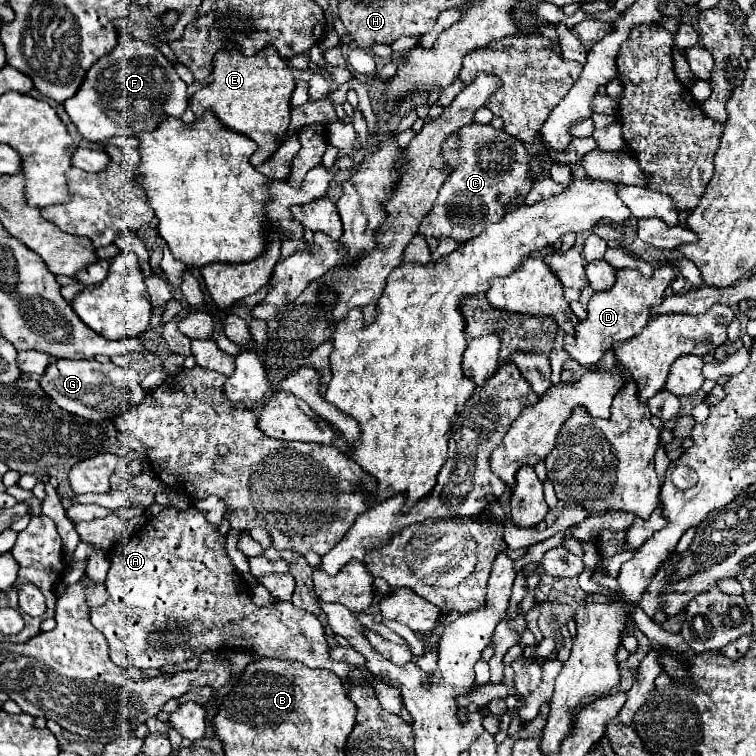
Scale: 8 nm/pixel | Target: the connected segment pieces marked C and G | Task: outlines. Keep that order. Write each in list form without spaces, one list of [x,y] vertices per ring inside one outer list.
[[[489,124],[465,126],[443,144],[443,154],[451,166],[451,174],[441,186],[435,206],[419,226],[419,232],[423,236],[437,236],[437,238],[451,236],[457,242],[465,242],[469,238],[479,236],[489,224],[499,222],[505,216],[507,200],[512,200],[513,196],[521,196],[519,204],[515,204],[513,208],[525,203],[525,196],[533,185],[529,179],[529,152],[523,146],[523,142],[519,142],[517,138],[511,138],[511,134],[507,134],[505,130],[495,130]]]
[[[55,360],[45,370],[41,386],[63,410],[87,420],[113,420],[145,396],[135,370],[115,366],[113,362],[101,364],[97,360]]]

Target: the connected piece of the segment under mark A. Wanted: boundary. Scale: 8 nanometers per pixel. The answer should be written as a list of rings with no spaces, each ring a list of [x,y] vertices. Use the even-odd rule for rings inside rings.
[[[165,508],[161,510],[157,516],[151,516],[143,526],[141,530],[137,530],[133,536],[129,536],[123,544],[117,544],[111,552],[111,568],[109,568],[109,574],[107,574],[107,580],[105,580],[105,588],[107,588],[107,602],[101,604],[101,606],[93,606],[91,608],[91,622],[97,630],[103,632],[107,644],[109,644],[109,656],[111,660],[121,666],[121,668],[139,668],[139,670],[149,670],[149,668],[163,668],[167,664],[181,664],[189,658],[195,658],[195,656],[201,656],[205,650],[225,650],[225,648],[243,648],[243,650],[251,650],[259,656],[267,656],[267,658],[279,658],[279,660],[297,660],[309,668],[327,668],[327,670],[333,670],[341,680],[347,678],[349,674],[349,664],[339,664],[339,662],[333,662],[329,660],[327,652],[329,652],[329,646],[327,646],[327,640],[325,640],[325,630],[323,630],[323,624],[319,622],[319,618],[315,618],[313,614],[293,606],[293,602],[271,602],[271,606],[255,606],[251,602],[251,594],[249,594],[249,584],[241,578],[241,574],[237,574],[233,562],[229,560],[227,556],[227,548],[225,548],[225,540],[227,536],[221,534],[207,518],[205,518],[205,512],[199,512],[197,508],[187,508],[187,510],[175,510],[175,508]]]

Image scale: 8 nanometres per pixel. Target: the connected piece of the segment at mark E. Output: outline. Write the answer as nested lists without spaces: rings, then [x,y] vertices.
[[[267,46],[255,56],[243,56],[235,48],[223,48],[215,54],[213,82],[197,90],[189,106],[197,118],[211,108],[227,128],[253,138],[257,142],[255,164],[261,164],[277,150],[277,138],[283,138],[289,128],[289,94],[293,88],[295,78],[291,66],[279,56],[275,46]]]

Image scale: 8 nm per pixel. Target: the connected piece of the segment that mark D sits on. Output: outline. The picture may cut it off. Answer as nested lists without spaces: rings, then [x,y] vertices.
[[[659,262],[657,266],[653,266],[653,274],[649,278],[643,276],[635,268],[617,270],[617,274],[615,274],[617,280],[615,280],[613,288],[605,290],[605,292],[595,292],[591,296],[589,306],[587,306],[587,318],[575,326],[577,342],[575,342],[575,346],[567,348],[569,356],[575,358],[581,366],[595,366],[599,362],[599,358],[603,356],[603,352],[613,342],[625,342],[625,340],[633,338],[635,334],[639,334],[651,318],[649,306],[661,304],[665,290],[675,280],[675,276],[677,276],[675,268],[669,262]]]

